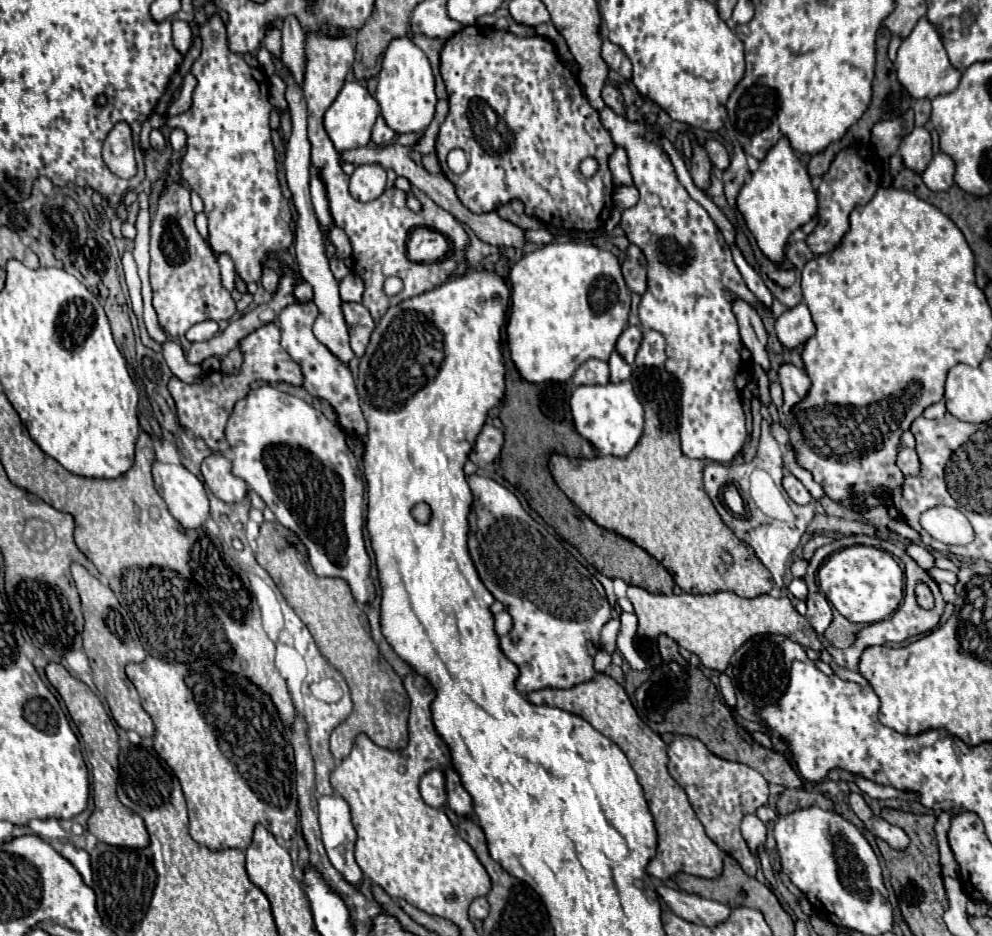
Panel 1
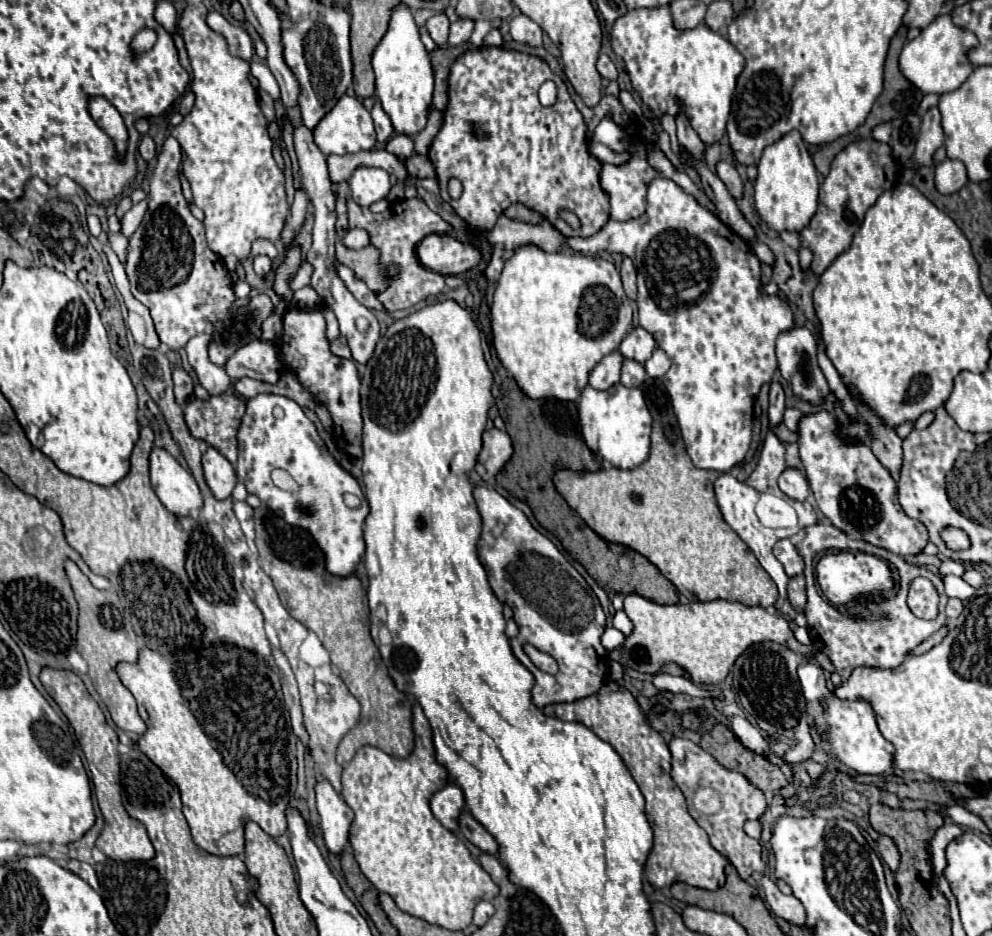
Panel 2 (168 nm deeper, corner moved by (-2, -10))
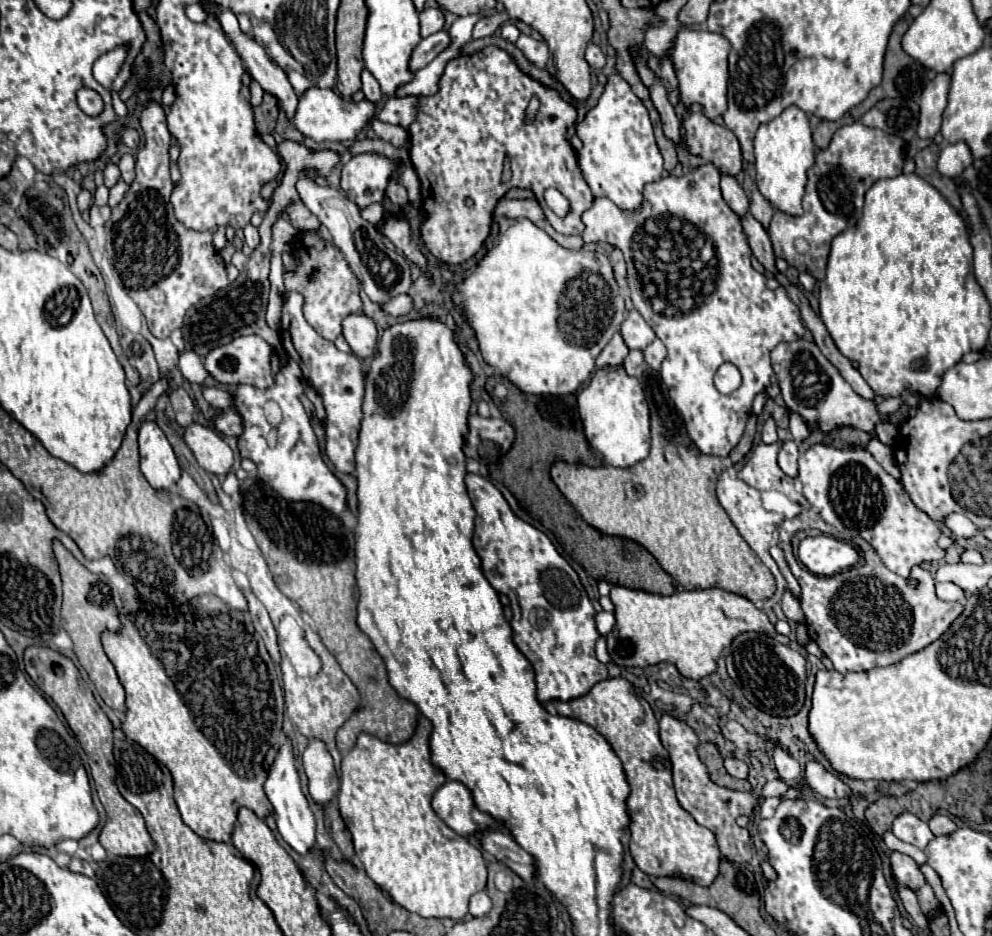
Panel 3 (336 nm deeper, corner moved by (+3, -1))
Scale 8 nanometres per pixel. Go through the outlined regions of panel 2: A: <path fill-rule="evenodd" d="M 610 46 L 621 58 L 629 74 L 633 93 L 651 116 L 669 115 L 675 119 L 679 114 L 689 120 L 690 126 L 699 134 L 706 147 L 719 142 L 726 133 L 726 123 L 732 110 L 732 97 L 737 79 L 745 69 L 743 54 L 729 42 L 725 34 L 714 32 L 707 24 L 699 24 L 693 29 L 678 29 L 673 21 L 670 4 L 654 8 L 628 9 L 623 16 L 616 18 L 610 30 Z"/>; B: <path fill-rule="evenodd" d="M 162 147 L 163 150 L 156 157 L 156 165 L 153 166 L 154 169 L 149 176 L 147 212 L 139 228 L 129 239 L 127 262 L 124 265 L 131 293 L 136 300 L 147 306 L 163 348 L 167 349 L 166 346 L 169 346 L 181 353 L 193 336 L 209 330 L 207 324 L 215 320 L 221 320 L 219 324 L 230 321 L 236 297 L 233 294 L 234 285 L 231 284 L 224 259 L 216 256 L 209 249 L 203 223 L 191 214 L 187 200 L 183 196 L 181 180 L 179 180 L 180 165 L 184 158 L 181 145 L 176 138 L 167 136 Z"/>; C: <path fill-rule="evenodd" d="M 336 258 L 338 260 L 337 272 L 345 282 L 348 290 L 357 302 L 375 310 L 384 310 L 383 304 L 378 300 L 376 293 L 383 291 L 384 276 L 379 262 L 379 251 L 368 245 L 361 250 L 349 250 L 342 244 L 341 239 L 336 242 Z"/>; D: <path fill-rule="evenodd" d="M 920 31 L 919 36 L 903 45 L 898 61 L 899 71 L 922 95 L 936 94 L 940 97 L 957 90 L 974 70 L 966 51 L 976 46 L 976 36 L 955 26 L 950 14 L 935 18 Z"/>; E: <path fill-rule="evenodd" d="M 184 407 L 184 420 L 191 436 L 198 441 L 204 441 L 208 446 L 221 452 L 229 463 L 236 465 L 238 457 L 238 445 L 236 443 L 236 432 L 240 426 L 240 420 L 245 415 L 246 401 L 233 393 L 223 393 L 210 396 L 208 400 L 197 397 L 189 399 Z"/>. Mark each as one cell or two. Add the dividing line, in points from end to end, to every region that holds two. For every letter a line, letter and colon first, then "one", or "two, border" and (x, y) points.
A: one
B: one
C: two, border (338, 263), (346, 265), (357, 278), (375, 293)
D: one
E: one

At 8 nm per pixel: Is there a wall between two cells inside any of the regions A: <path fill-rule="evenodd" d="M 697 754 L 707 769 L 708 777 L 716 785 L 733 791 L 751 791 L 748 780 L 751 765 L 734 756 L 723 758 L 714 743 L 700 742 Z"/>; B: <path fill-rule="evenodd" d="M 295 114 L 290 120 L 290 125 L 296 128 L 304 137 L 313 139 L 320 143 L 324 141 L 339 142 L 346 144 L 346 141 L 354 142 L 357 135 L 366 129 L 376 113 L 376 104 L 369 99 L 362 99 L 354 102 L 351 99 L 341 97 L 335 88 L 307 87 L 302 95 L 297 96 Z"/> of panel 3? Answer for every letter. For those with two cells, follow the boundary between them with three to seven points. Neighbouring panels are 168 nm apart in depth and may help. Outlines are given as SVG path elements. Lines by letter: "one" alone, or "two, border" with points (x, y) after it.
A: two, border (724, 758), (722, 763), (725, 770), (731, 776), (746, 780)
B: one

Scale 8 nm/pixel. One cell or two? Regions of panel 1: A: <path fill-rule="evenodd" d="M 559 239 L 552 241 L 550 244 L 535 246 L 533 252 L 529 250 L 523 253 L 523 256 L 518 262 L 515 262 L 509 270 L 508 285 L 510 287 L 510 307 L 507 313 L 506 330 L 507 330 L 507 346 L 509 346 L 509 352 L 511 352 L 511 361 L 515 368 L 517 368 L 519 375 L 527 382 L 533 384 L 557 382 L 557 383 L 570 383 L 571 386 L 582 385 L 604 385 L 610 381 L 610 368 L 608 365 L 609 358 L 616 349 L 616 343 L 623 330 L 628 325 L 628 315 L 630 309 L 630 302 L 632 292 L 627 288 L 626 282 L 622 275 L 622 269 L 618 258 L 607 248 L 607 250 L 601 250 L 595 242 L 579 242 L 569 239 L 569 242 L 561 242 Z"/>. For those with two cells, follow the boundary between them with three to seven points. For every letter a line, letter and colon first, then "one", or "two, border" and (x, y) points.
A: two, border (607, 361), (596, 357), (589, 357), (574, 372), (570, 382)

